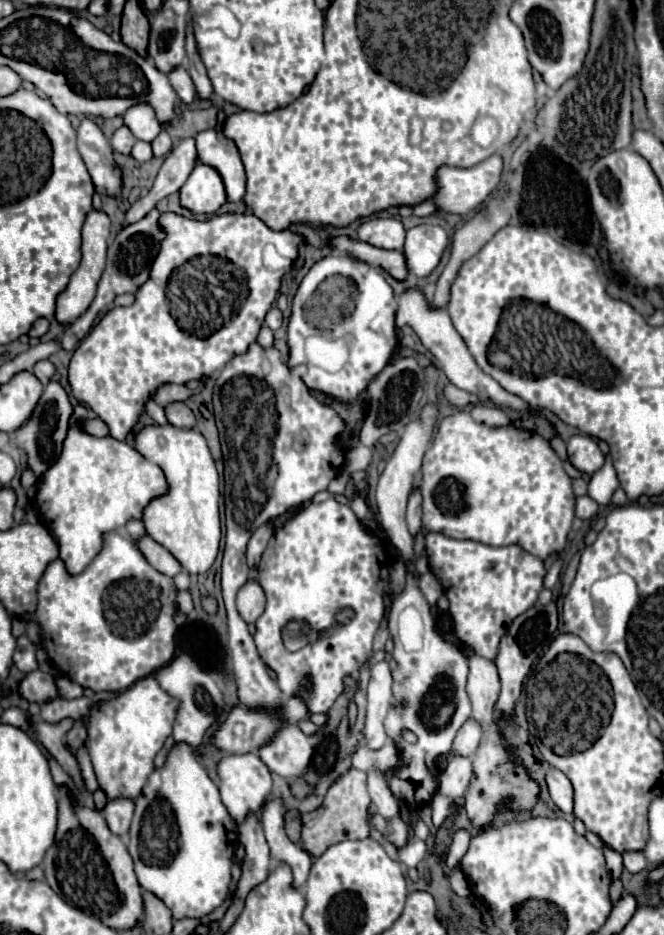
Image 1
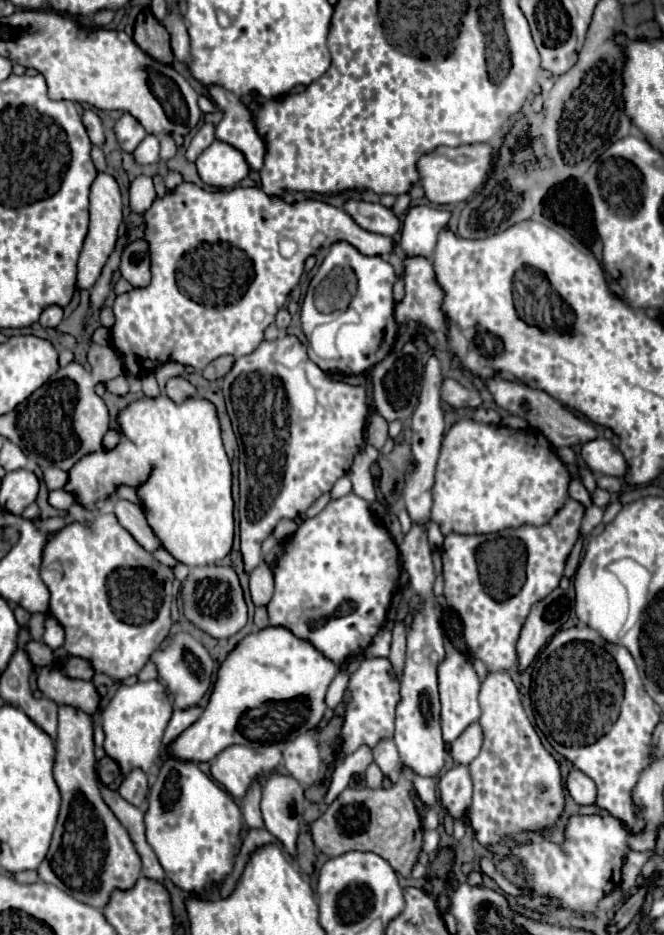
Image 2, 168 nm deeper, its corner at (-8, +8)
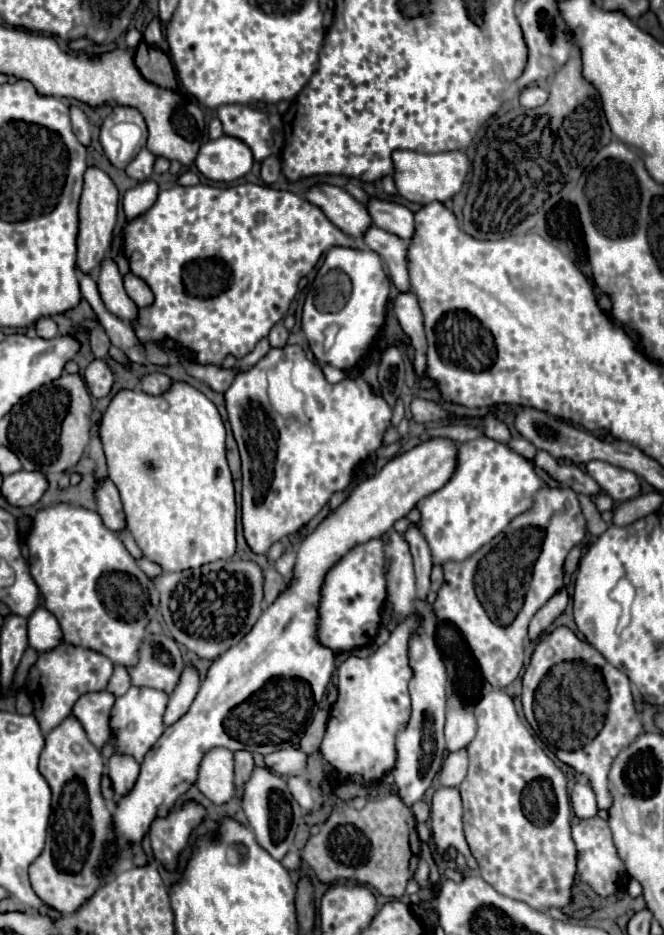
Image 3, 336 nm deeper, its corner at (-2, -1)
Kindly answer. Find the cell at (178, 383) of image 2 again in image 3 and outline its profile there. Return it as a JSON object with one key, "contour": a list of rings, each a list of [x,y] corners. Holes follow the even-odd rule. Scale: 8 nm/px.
{"contour":[[[148,373],[142,377],[140,385],[142,385],[142,391],[144,393],[150,393],[150,395],[160,395],[164,393],[168,387],[170,387],[172,379],[164,373]]]}

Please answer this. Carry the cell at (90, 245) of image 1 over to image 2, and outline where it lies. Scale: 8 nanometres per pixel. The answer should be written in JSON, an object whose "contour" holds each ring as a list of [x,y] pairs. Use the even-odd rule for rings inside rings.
{"contour":[[[98,174],[98,178],[92,184],[89,195],[89,227],[88,236],[84,240],[84,248],[78,260],[78,290],[90,290],[94,282],[98,280],[102,266],[106,264],[110,252],[114,250],[118,228],[122,222],[122,198],[120,198],[120,188],[116,180],[110,174]]]}

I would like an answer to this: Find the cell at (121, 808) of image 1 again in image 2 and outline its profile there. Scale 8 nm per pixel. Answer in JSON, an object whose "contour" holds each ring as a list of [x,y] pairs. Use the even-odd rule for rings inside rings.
{"contour":[[[132,770],[122,786],[120,786],[120,796],[126,798],[126,802],[134,804],[134,806],[140,806],[144,800],[146,800],[146,794],[148,794],[148,778],[142,770]]]}

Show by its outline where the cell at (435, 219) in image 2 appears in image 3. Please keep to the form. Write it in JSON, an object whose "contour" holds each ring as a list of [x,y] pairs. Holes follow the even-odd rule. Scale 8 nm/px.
{"contour":[[[370,197],[366,203],[366,209],[376,227],[390,231],[402,239],[410,239],[414,235],[414,215],[404,205]]]}

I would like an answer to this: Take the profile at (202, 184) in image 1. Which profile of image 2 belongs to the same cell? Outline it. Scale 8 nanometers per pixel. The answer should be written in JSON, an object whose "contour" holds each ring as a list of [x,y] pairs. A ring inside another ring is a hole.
{"contour":[[[214,140],[196,160],[196,170],[202,182],[210,188],[224,190],[240,184],[248,176],[250,168],[244,156],[230,144]]]}

